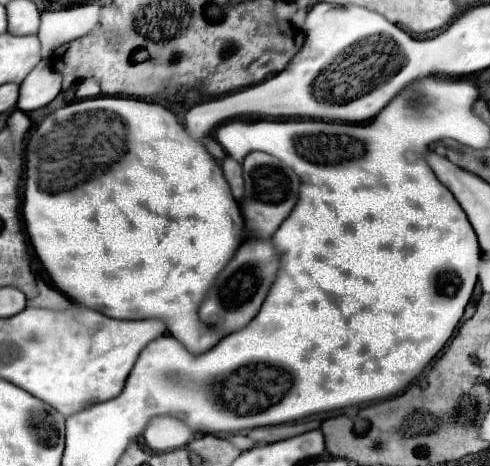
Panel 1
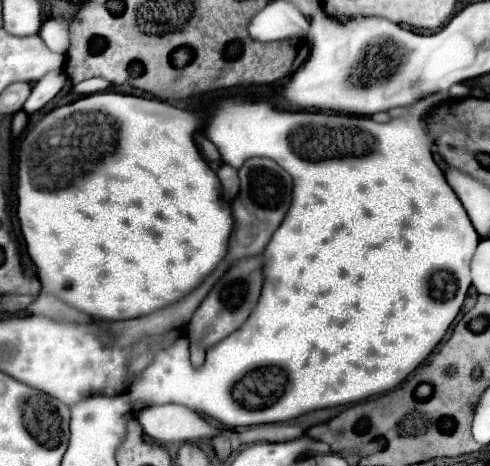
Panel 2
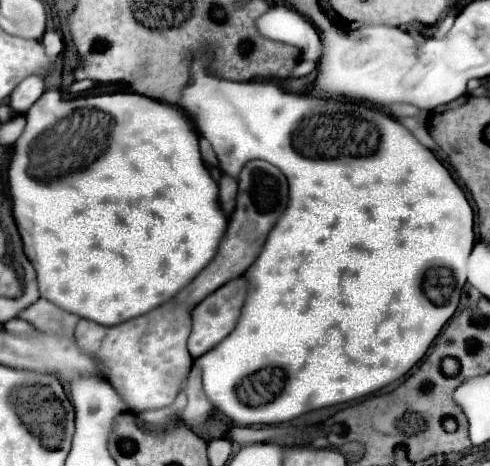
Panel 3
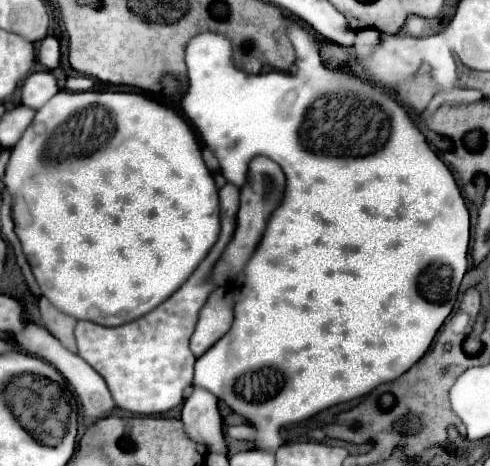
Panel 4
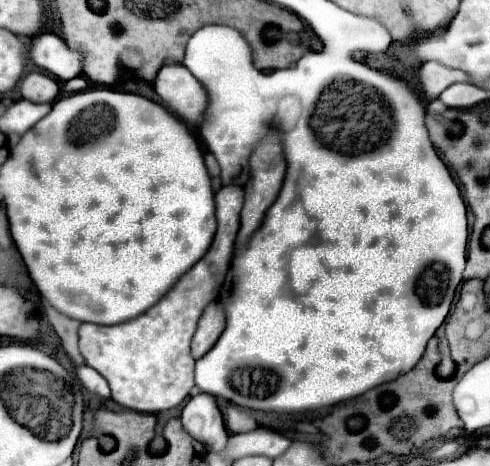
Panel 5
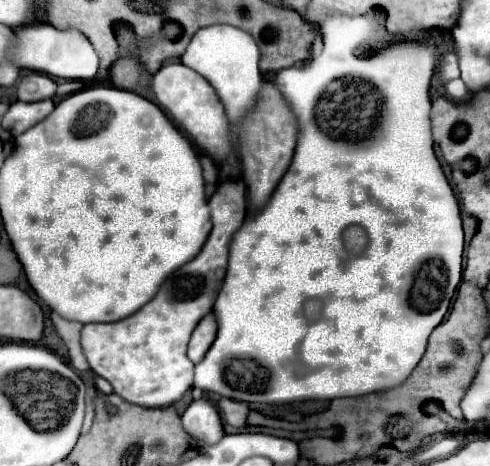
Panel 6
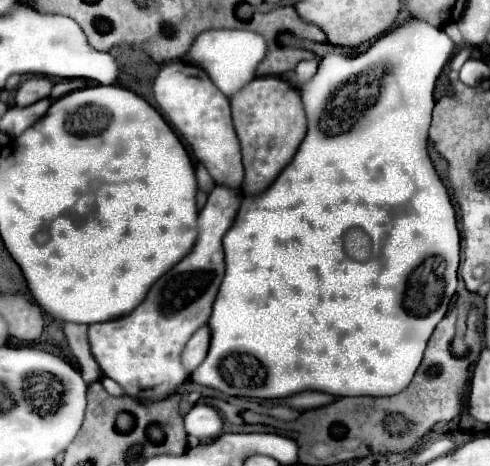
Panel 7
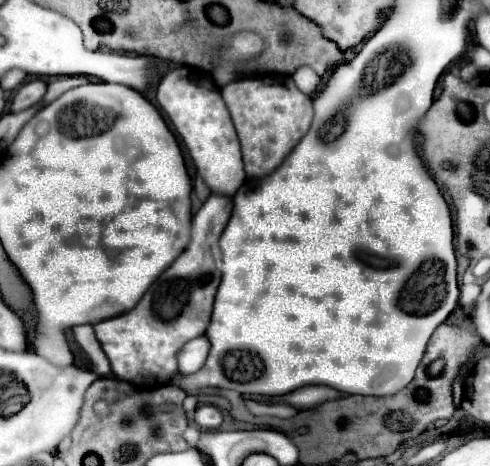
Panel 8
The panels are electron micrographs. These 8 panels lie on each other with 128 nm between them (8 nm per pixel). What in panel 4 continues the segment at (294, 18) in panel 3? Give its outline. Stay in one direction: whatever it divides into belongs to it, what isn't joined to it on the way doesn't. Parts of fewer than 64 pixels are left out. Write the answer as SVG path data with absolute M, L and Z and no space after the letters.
M298 24L288 26L288 36L296 48L298 56L298 72L286 74L286 72L266 72L266 74L246 74L238 72L236 64L232 64L232 44L230 40L220 36L196 36L190 40L186 48L186 66L188 66L188 92L182 100L182 110L190 118L190 122L200 130L202 140L206 146L216 152L216 158L220 162L222 174L230 184L238 184L238 172L246 172L248 162L254 156L272 156L286 174L286 192L282 204L272 212L266 232L244 266L244 270L236 278L236 298L234 298L234 322L232 328L226 332L224 338L220 338L204 356L196 360L196 372L194 372L194 384L200 388L206 388L216 398L224 400L234 412L242 414L246 420L250 420L254 426L260 424L274 424L274 426L288 426L302 420L308 420L316 416L318 412L336 406L340 402L348 402L354 398L362 398L368 392L372 392L376 386L384 382L392 382L398 376L402 376L406 370L410 370L430 348L434 334L444 324L448 314L452 312L452 306L456 302L458 286L462 282L462 276L468 268L468 242L470 242L470 216L468 208L464 204L464 198L460 194L460 188L454 182L452 172L446 168L446 164L430 150L426 144L424 134L414 126L408 110L396 102L384 88L362 80L350 72L344 70L330 70L320 62L316 40L310 32L300 28Z

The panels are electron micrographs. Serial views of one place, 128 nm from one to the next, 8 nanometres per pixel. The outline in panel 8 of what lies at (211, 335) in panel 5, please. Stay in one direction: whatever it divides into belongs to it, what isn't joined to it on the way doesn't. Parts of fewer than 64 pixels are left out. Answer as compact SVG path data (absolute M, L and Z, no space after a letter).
M194 338L186 342L178 354L178 370L182 374L198 372L208 358L208 350L210 350L210 344L206 338Z

